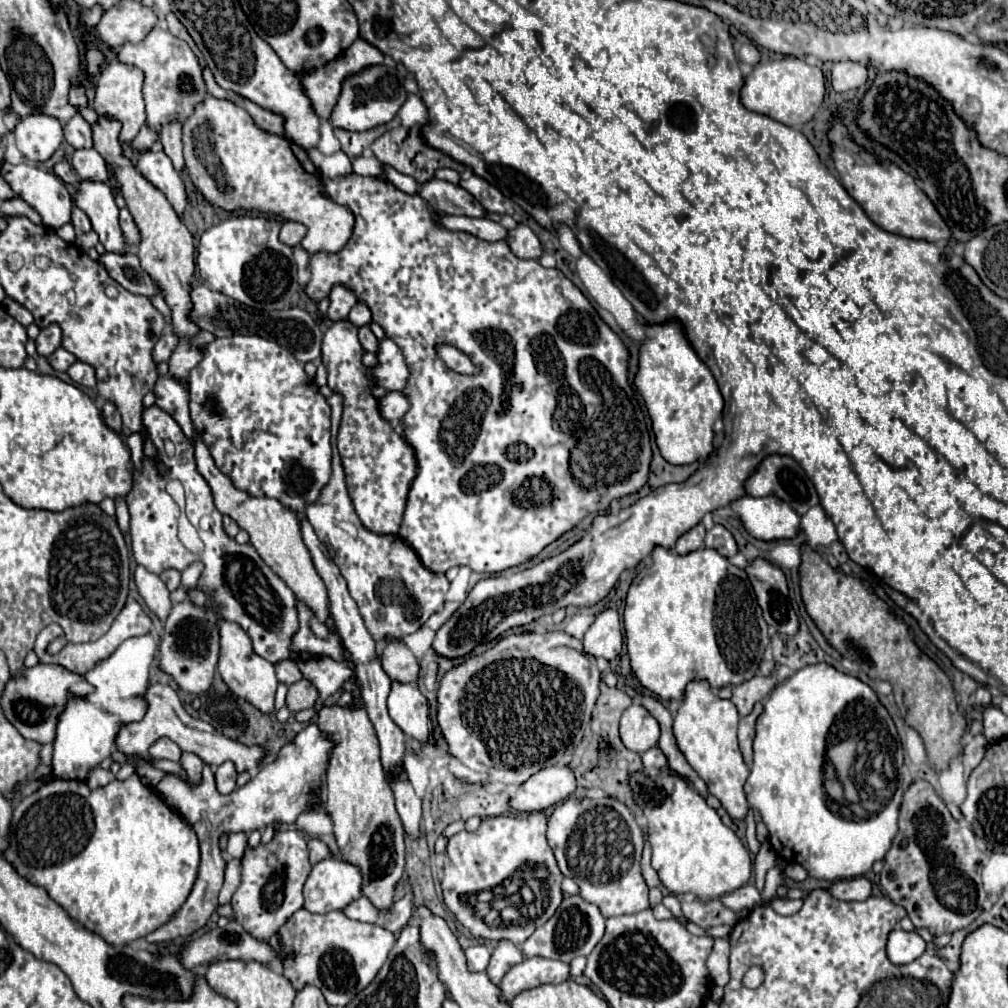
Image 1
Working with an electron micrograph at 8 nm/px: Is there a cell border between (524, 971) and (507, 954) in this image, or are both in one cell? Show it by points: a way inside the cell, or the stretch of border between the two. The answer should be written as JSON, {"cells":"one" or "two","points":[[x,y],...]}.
{"cells":"two","points":[[500,985],[503,976],[505,976],[505,974],[515,964],[519,964],[519,962],[522,962],[524,960],[524,957]]}

